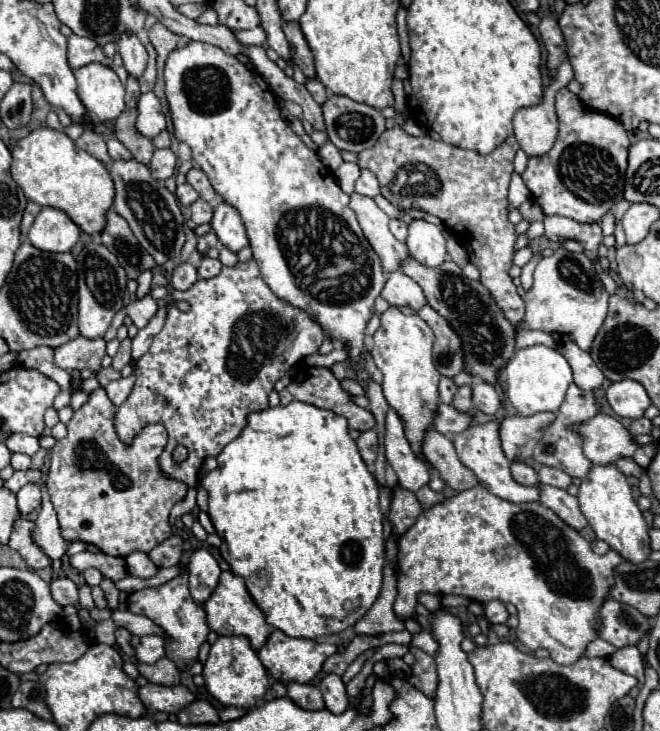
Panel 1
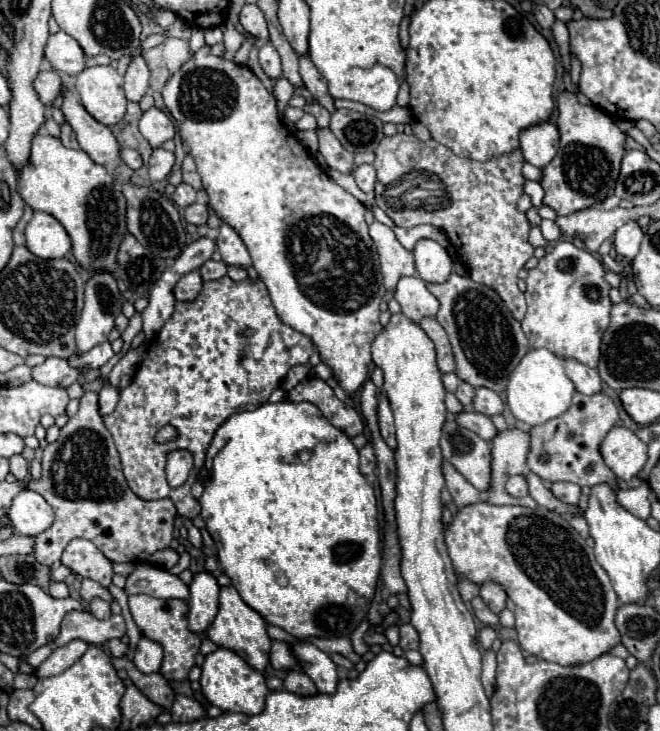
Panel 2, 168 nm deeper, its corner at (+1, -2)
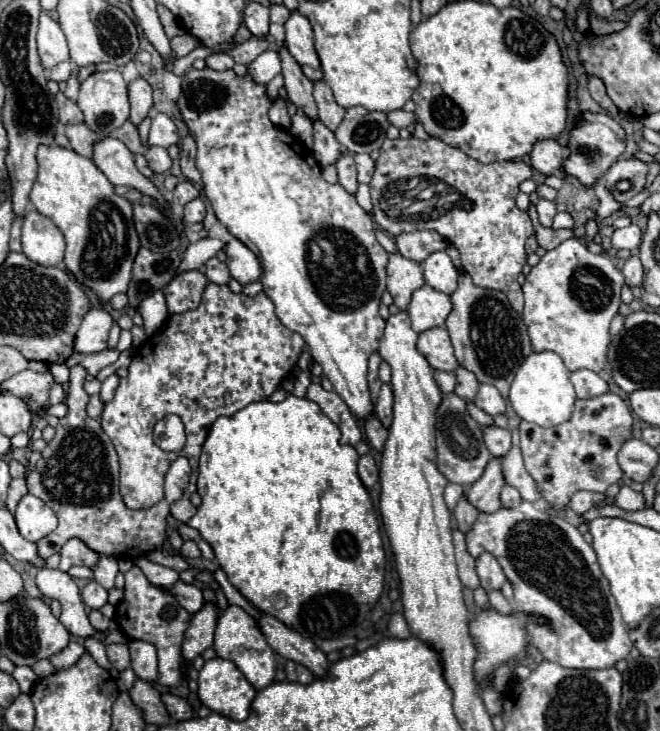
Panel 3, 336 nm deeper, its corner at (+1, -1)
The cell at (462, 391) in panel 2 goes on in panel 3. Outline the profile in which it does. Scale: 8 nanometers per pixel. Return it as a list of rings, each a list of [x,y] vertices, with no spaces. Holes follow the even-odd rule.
[[[459,367],[459,369],[455,371],[455,377],[457,377],[455,393],[457,393],[459,397],[471,401],[471,399],[477,395],[477,387],[479,387],[477,377],[475,377],[471,371],[467,371],[465,367]]]

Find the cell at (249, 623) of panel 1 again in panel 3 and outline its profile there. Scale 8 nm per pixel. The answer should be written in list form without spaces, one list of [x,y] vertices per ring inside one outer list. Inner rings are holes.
[[[227,607],[219,621],[217,621],[217,629],[215,629],[215,645],[213,645],[215,653],[221,659],[233,661],[237,665],[237,669],[247,677],[247,681],[259,691],[263,687],[267,687],[269,683],[273,683],[275,677],[275,653],[273,649],[267,645],[263,633],[259,631],[255,619],[251,615],[247,615],[241,607]]]

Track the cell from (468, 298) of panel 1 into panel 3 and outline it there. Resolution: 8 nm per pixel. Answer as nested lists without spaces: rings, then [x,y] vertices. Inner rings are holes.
[[[467,273],[459,275],[459,287],[451,295],[451,303],[453,311],[447,317],[445,327],[449,331],[459,365],[473,371],[481,383],[495,385],[507,399],[517,367],[533,353],[521,315],[511,309],[509,299],[501,291],[475,287]]]

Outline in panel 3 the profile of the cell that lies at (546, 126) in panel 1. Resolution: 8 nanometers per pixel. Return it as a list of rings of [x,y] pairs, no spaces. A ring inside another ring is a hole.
[[[545,139],[545,141],[535,143],[529,157],[531,157],[531,167],[547,177],[555,169],[561,167],[561,163],[565,159],[565,151],[555,139]]]

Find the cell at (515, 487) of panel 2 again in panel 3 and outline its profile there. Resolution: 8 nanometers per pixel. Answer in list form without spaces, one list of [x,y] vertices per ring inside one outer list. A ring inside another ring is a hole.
[[[505,485],[503,487],[503,491],[501,491],[501,505],[503,507],[517,507],[519,503],[521,503],[523,499],[521,499],[521,495],[519,495],[519,491],[517,489],[513,489],[513,487],[509,487],[509,485]]]

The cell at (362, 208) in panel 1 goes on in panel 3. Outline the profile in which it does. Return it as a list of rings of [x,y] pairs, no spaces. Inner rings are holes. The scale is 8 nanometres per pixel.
[[[393,253],[389,257],[387,291],[393,295],[393,303],[401,311],[407,311],[413,291],[417,291],[423,285],[425,285],[425,279],[419,263],[413,263],[411,259],[405,259],[399,253]]]

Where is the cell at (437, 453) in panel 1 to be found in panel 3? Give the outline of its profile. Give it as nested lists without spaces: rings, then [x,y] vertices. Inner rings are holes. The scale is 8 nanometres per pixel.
[[[461,497],[459,503],[457,503],[457,507],[455,507],[455,511],[453,511],[453,515],[455,515],[459,531],[461,533],[469,533],[471,527],[473,527],[473,523],[475,523],[475,519],[477,519],[477,515],[479,515],[479,511],[465,497]]]

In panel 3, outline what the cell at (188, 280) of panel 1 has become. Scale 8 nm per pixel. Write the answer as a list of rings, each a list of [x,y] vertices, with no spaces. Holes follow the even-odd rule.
[[[203,271],[179,273],[165,289],[169,313],[185,313],[185,311],[197,309],[207,283],[209,281],[205,279]]]

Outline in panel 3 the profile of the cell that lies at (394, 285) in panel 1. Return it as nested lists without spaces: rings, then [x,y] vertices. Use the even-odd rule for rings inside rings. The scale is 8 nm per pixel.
[[[423,285],[413,293],[409,303],[409,319],[415,333],[427,331],[429,327],[443,327],[449,311],[453,309],[449,295],[435,291],[429,285]]]

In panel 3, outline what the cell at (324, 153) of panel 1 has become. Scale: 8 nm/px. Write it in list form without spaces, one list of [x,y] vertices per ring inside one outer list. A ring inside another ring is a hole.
[[[341,155],[341,159],[337,161],[337,173],[339,173],[339,183],[345,187],[347,193],[355,195],[357,193],[357,171],[355,171],[355,161],[351,155]]]

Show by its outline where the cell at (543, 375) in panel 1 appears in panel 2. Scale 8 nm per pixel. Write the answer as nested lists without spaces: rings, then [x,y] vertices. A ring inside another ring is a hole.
[[[531,348],[513,370],[507,384],[507,404],[513,416],[529,426],[543,424],[567,412],[573,394],[575,394],[575,386],[565,374],[563,360],[553,352],[549,352],[547,348]]]

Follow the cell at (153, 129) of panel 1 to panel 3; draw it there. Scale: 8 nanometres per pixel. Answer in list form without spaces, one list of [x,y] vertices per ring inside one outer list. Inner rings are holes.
[[[159,113],[153,121],[151,121],[151,131],[149,131],[149,145],[159,145],[159,147],[171,147],[179,143],[179,135],[177,135],[177,127],[171,121],[171,117]]]

